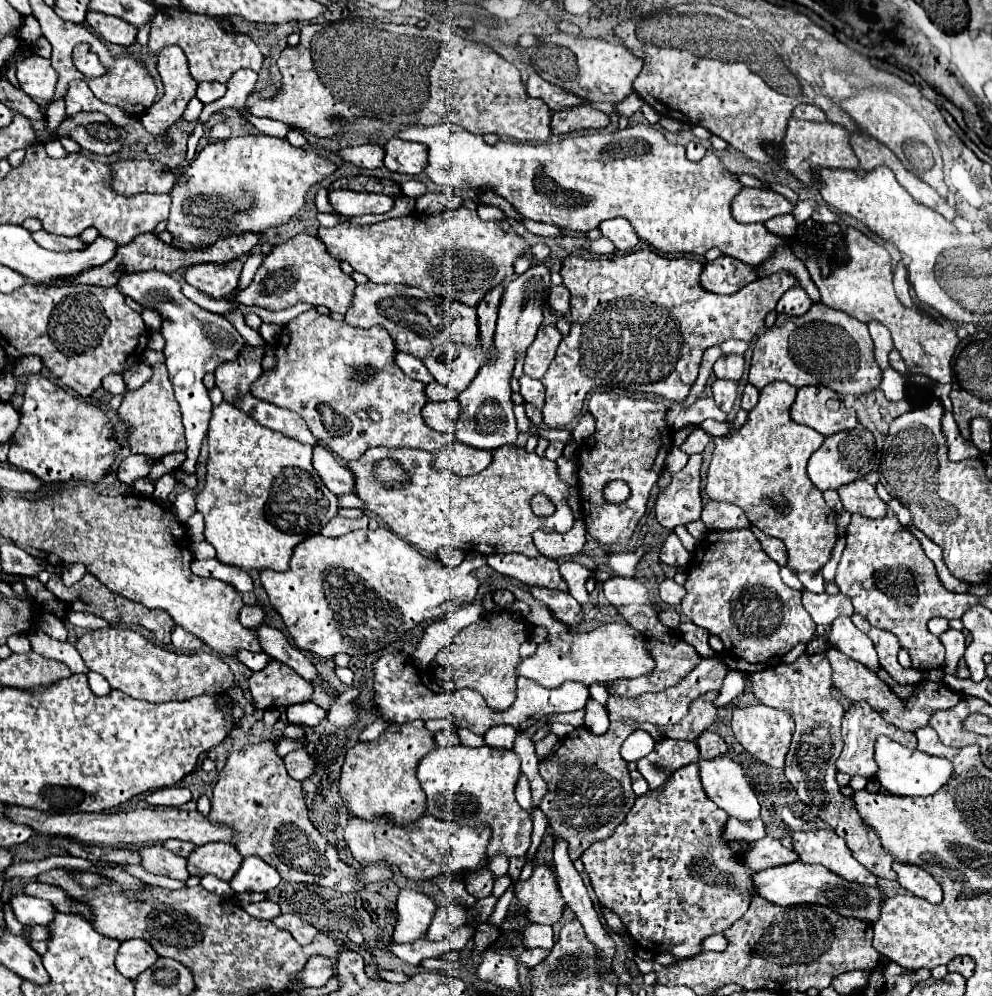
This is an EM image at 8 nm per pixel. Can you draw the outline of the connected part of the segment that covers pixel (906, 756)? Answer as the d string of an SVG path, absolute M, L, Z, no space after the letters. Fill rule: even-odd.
M878 736L874 744L874 760L878 764L878 782L890 794L896 796L932 796L938 792L952 776L954 768L952 762L940 756L930 756L920 750L910 750L886 736Z

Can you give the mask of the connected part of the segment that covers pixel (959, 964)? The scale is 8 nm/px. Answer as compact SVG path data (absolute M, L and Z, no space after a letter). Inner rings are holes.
M960 956L960 958L954 958L954 960L948 964L948 970L950 970L950 972L958 972L958 974L962 974L964 978L968 978L968 976L974 974L974 966L976 966L976 962L974 962L970 956Z

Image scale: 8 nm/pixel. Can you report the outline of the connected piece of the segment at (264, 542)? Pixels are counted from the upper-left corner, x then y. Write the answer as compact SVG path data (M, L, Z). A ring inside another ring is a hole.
M222 400L220 406L212 406L212 420L208 424L208 444L210 444L210 456L208 456L208 466L206 466L206 484L202 488L202 492L196 496L196 510L204 516L206 520L206 530L204 530L204 536L206 540L216 548L216 558L224 564L232 564L232 566L238 566L238 568L254 568L254 570L264 570L264 568L270 568L270 570L276 570L276 572L286 572L288 570L288 562L292 558L292 548L296 544L300 544L306 536L312 536L312 534L318 534L320 528L324 524L328 524L328 520L332 516L338 514L338 496L332 494L324 482L320 480L318 472L314 470L312 466L312 448L308 448L308 444L300 444L298 440L292 440L288 436L284 436L282 432L274 432L270 428L264 428L260 426L254 418L250 418L248 414L240 412L238 408L234 408L232 404L228 404L226 400Z

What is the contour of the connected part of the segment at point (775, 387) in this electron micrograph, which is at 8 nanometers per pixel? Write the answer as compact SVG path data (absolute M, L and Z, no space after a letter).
M768 384L760 390L760 400L740 430L713 438L716 448L706 476L706 494L710 500L740 506L750 524L782 540L788 548L788 568L798 574L822 570L838 540L838 530L836 512L826 506L822 492L806 474L808 458L822 446L824 436L790 418L796 392L792 384Z

